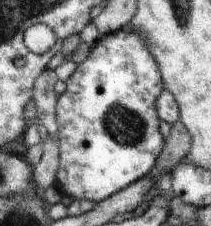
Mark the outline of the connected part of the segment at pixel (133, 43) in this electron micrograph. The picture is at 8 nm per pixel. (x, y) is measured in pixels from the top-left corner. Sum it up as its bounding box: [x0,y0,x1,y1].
[56,25,165,203]

